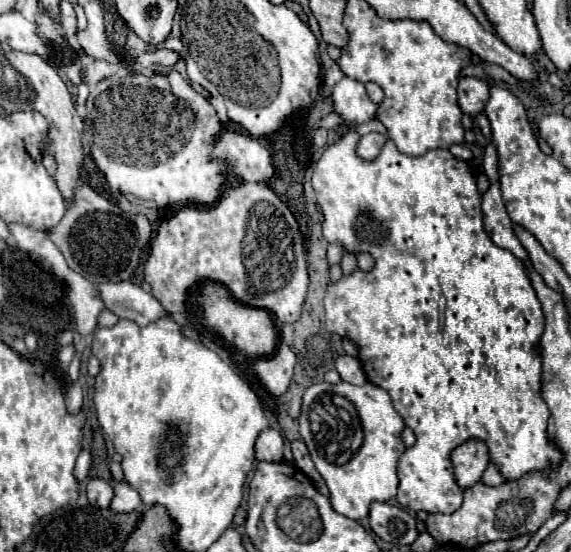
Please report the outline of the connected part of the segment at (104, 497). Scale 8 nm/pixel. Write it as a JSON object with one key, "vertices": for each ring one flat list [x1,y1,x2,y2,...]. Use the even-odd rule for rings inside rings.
{"vertices":[[89,479,87,487,85,487,85,493,87,493,89,503,93,507,101,507,101,509,107,509,109,501,113,499,111,483,105,481,105,479]]}

